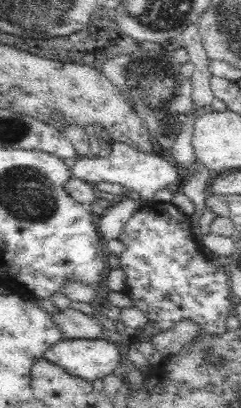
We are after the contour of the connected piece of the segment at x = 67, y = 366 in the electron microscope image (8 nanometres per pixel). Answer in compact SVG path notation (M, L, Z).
M103 338L63 339L52 345L44 358L67 373L91 382L111 375L123 362L119 347Z

